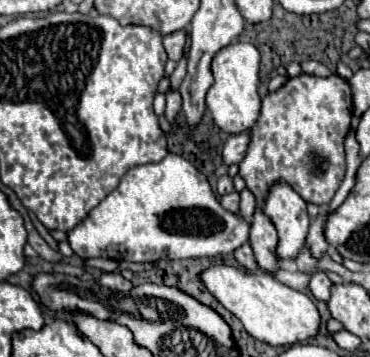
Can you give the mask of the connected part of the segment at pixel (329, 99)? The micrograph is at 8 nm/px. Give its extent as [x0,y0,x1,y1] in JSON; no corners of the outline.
[239,74,351,274]

